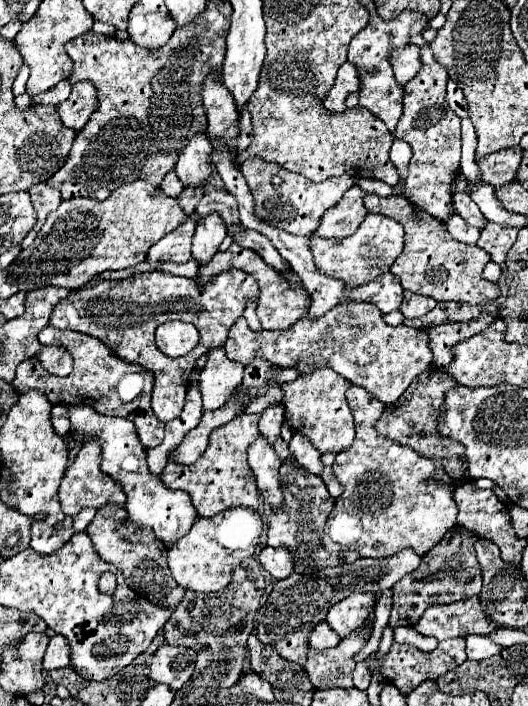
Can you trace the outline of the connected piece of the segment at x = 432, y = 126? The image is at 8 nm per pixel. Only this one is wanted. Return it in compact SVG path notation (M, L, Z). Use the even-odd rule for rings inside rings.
M429 45L421 47L419 59L419 75L415 75L415 79L411 79L403 87L403 115L393 135L409 143L413 149L409 177L405 181L409 201L427 211L429 215L447 221L453 215L451 181L459 173L461 159L461 119L451 111L451 107L445 101L445 83L449 81L449 77L447 71L435 61Z

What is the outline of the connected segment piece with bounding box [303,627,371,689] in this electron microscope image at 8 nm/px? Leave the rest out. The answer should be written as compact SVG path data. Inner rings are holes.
M363 627L353 635L345 637L337 647L327 651L309 649L307 663L303 665L309 681L317 689L333 689L333 687L353 687L353 655L365 645L371 629Z

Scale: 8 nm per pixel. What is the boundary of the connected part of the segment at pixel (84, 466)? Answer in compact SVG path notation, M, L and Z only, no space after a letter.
M87 441L75 463L65 471L65 477L61 481L61 487L59 487L59 501L61 501L61 511L69 517L77 515L81 509L87 509L87 507L93 507L93 509L101 509L109 503L115 503L119 507L125 507L125 501L127 501L127 495L123 491L123 487L119 487L119 483L115 483L109 475L105 475L101 469L99 469L99 463L101 463L101 451L99 451L99 443L97 441Z

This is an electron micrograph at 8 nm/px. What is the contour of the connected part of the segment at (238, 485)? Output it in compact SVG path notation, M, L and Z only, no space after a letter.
M241 413L227 425L217 427L209 437L207 451L201 455L201 459L195 465L187 467L169 461L165 471L161 473L161 481L169 489L181 489L189 493L191 503L199 517L213 517L225 509L239 507L239 505L257 509L259 493L255 487L255 477L247 465L247 447L255 441L255 435L259 435L257 421L259 415Z

